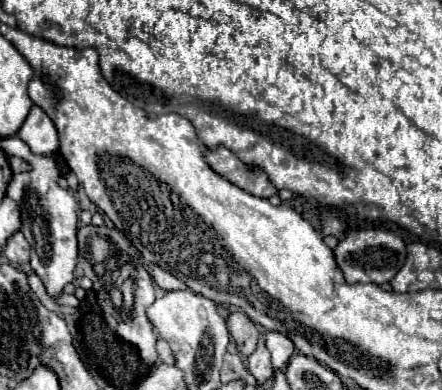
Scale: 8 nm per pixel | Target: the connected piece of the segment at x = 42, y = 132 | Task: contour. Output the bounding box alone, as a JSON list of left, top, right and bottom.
[16,105,58,155]

